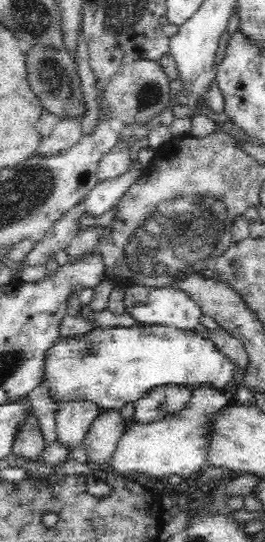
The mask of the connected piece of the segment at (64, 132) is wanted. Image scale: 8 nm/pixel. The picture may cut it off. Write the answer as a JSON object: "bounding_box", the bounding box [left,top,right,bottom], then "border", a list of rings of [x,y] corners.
{"bounding_box":[35,117,82,158],"border":[[[63,117],[55,125],[55,129],[47,138],[44,138],[35,156],[49,158],[55,156],[55,153],[65,152],[80,142],[82,138],[81,117]]]}

